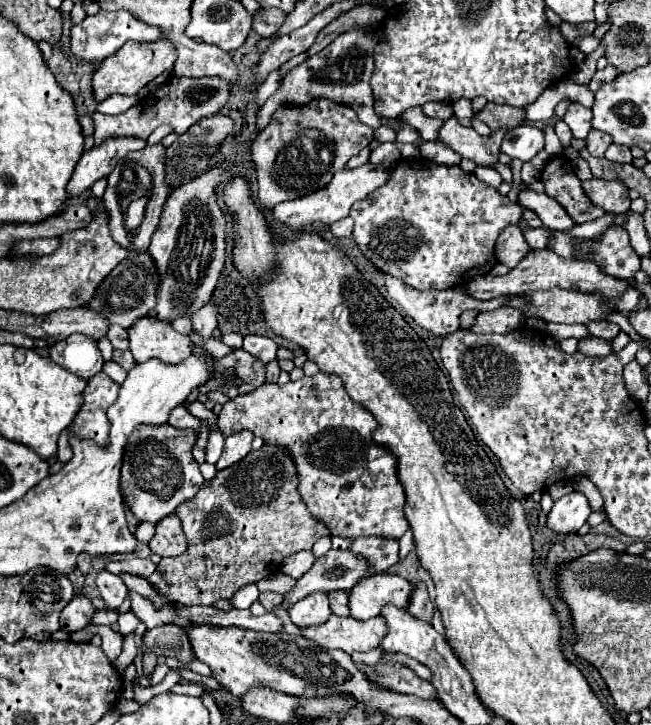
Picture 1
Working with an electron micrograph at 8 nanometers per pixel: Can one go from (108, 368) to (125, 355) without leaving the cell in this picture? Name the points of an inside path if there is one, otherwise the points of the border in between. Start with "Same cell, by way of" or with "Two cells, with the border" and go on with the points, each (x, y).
Two cells, with the border (113, 359), (115, 362), (117, 362), (119, 366), (121, 366), (122, 369), (128, 371)

